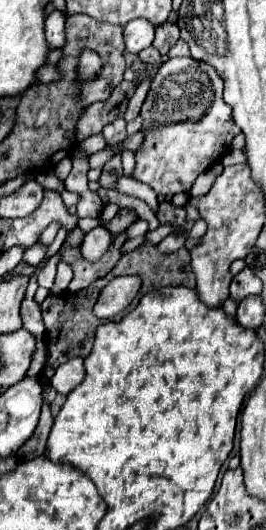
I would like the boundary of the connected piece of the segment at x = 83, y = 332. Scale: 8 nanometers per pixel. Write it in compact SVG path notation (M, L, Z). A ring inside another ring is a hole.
M100 285L98 289L88 287L88 289L82 289L82 291L78 291L78 293L64 293L64 295L60 295L60 297L52 297L52 295L50 295L50 297L42 303L42 315L44 315L44 323L46 323L46 351L48 351L44 369L42 369L42 373L40 373L40 381L44 381L42 385L48 385L48 383L50 383L54 371L56 371L62 363L66 363L66 361L70 361L70 359L74 359L74 357L82 357L82 359L88 357L88 353L90 353L90 349L92 349L92 341L94 341L96 329L104 323L102 319L98 319L98 317L92 313L92 307L94 307L94 303L96 303L96 299L98 299L98 295L100 295L100 289L102 289L102 285Z

